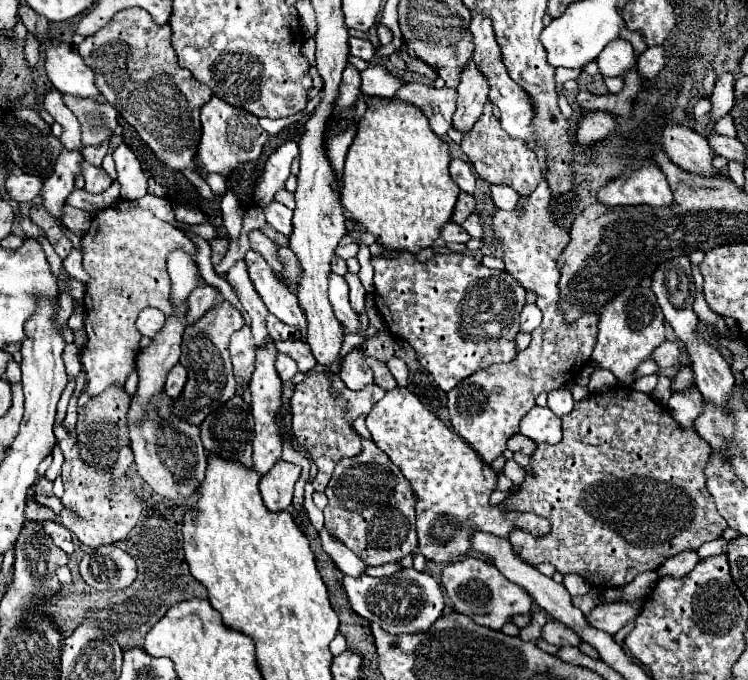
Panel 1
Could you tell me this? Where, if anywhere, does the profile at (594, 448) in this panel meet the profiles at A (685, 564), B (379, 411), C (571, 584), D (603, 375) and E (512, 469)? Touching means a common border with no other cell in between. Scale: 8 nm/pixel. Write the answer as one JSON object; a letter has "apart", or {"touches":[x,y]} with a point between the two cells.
{"A":{"touches":[675,555]},"B":{"touches":[524,529]},"C":{"touches":[581,577]},"D":{"touches":[604,391]},"E":{"touches":[523,479]}}

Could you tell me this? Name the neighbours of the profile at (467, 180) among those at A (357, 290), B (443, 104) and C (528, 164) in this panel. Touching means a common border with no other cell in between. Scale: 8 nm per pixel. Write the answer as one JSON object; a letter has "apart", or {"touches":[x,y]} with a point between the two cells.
{"A":"apart","B":"apart","C":{"touches":[472,167]}}

